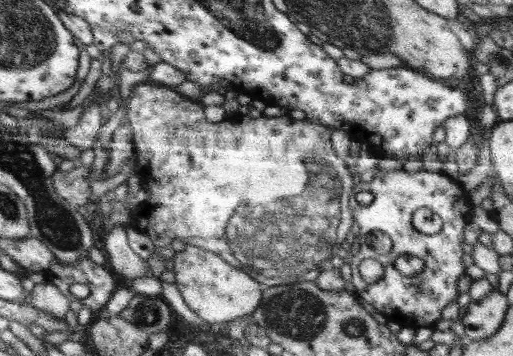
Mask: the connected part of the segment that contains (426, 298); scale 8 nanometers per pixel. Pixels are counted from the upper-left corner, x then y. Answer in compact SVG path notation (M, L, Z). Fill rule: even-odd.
M423 168L418 172L408 172L404 169L394 170L392 172L380 170L372 181L356 184L350 200L350 207L353 221L356 221L360 228L358 236L361 247L360 251L353 255L353 260L350 264L352 268L352 283L355 288L354 294L358 297L362 297L366 303L373 305L376 311L380 311L384 317L387 317L389 324L393 327L405 328L408 326L410 329L430 327L430 323L434 323L434 321L438 322L440 313L460 297L461 293L458 292L457 284L460 277L466 275L466 265L464 265L464 261L462 261L462 255L464 255L462 241L465 241L464 227L466 227L468 221L472 219L470 211L473 211L473 207L470 207L468 192L469 191L464 191L458 183L454 183L449 176L446 177L446 175L440 175L440 172L433 172L432 170ZM360 191L372 193L374 196L372 202L368 203L368 205L360 205L354 197L354 195L358 195ZM422 208L431 209L444 221L444 227L442 227L442 231L439 231L440 233L436 233L436 235L423 235L419 233L420 231L414 229L412 225L413 214ZM382 235L386 235L386 237L390 239L392 249L390 249L388 253L375 254L374 245L376 245L376 243L374 243L374 241L380 239ZM400 254L412 254L420 257L420 259L425 262L424 270L413 277L402 276L393 265ZM364 259L374 259L384 267L384 276L373 285L366 284L358 274L358 265Z

